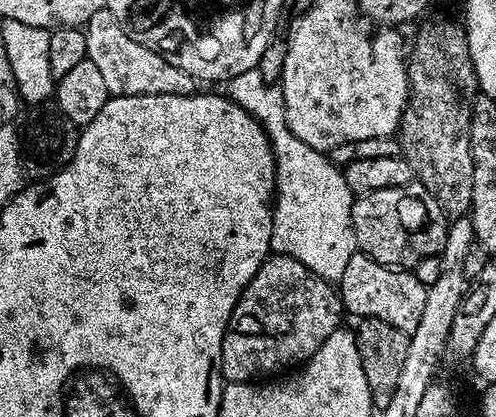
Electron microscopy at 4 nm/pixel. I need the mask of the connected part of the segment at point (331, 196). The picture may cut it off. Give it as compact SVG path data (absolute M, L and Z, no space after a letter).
M258 69L243 71L243 75L235 75L227 82L227 96L243 111L250 113L261 124L267 139L273 148L273 158L277 164L277 184L273 202L273 234L271 249L273 253L286 253L288 257L299 259L303 267L307 267L315 276L322 277L330 283L339 283L343 279L343 271L347 263L351 263L351 255L358 252L355 231L353 230L353 202L355 195L347 187L344 172L329 160L320 149L307 147L299 135L287 127L287 111L283 103L283 91L280 84L263 79Z

